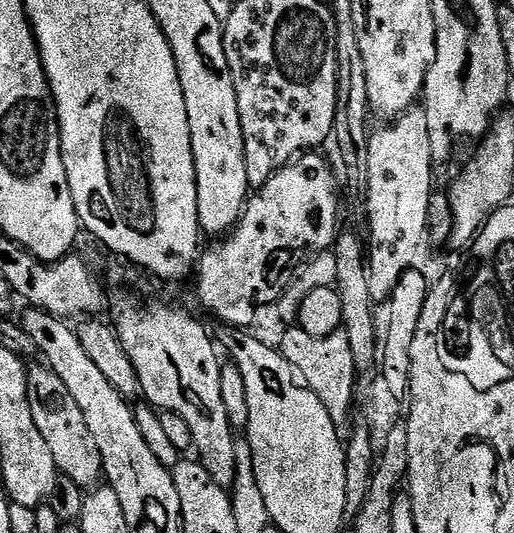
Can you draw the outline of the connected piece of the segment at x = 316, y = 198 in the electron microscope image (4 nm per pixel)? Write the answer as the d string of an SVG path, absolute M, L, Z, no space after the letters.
M305 153L274 173L270 181L259 187L244 204L244 212L240 214L235 227L219 241L213 242L216 244L208 252L205 250L199 256L194 267L194 280L201 305L210 314L217 315L216 319L221 324L251 328L251 323L256 319L256 310L276 305L289 283L293 282L297 271L313 257L323 256L335 244L338 238L336 222L340 219L340 199L342 195L338 190L337 176L334 171L332 175L327 161L320 153Z

